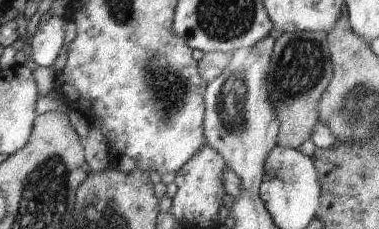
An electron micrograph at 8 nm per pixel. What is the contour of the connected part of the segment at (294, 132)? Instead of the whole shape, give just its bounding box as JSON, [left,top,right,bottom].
[266,31,333,149]

